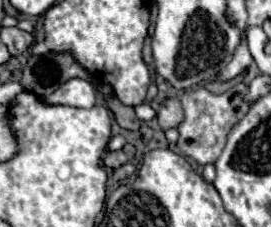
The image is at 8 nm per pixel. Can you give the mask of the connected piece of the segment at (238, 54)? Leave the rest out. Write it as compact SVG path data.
M245 29L245 31L243 31L243 37L241 37L241 43L239 43L239 47L237 47L237 51L235 51L231 63L229 63L225 69L219 71L217 79L219 79L219 81L235 79L235 77L245 69L245 67L249 67L251 61L253 61L253 57L251 57L249 47L247 47L247 29Z

